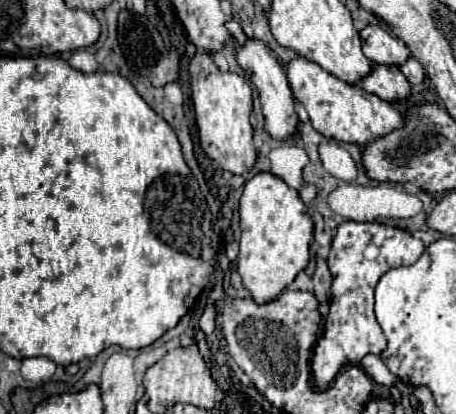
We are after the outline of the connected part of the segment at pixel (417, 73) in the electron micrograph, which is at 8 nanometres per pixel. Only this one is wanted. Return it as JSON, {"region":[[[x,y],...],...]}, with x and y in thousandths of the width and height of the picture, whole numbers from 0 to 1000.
{"region":[[[897,138],[875,167],[879,167],[879,176],[893,186],[893,196],[901,205],[923,205],[928,191],[932,191],[932,171],[928,171],[923,152],[910,138]]]}

